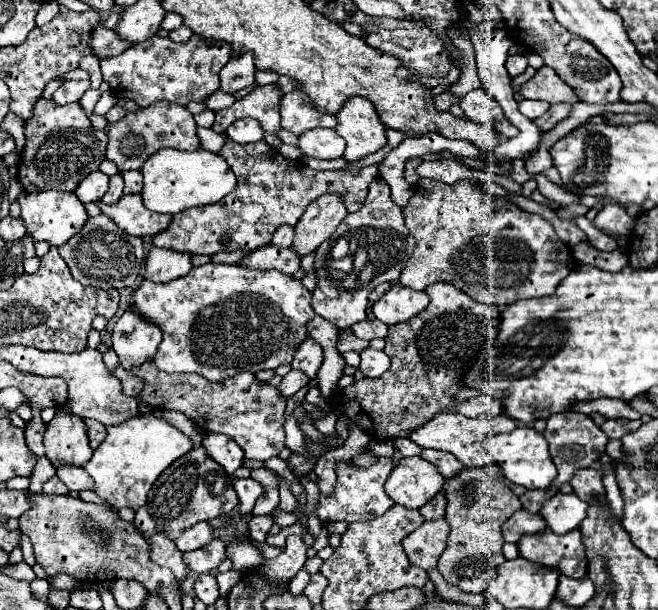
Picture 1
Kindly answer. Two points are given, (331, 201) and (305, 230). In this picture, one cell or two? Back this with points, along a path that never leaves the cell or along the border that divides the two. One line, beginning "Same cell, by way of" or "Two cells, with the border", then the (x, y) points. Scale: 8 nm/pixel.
Same cell, by way of (312, 227)

